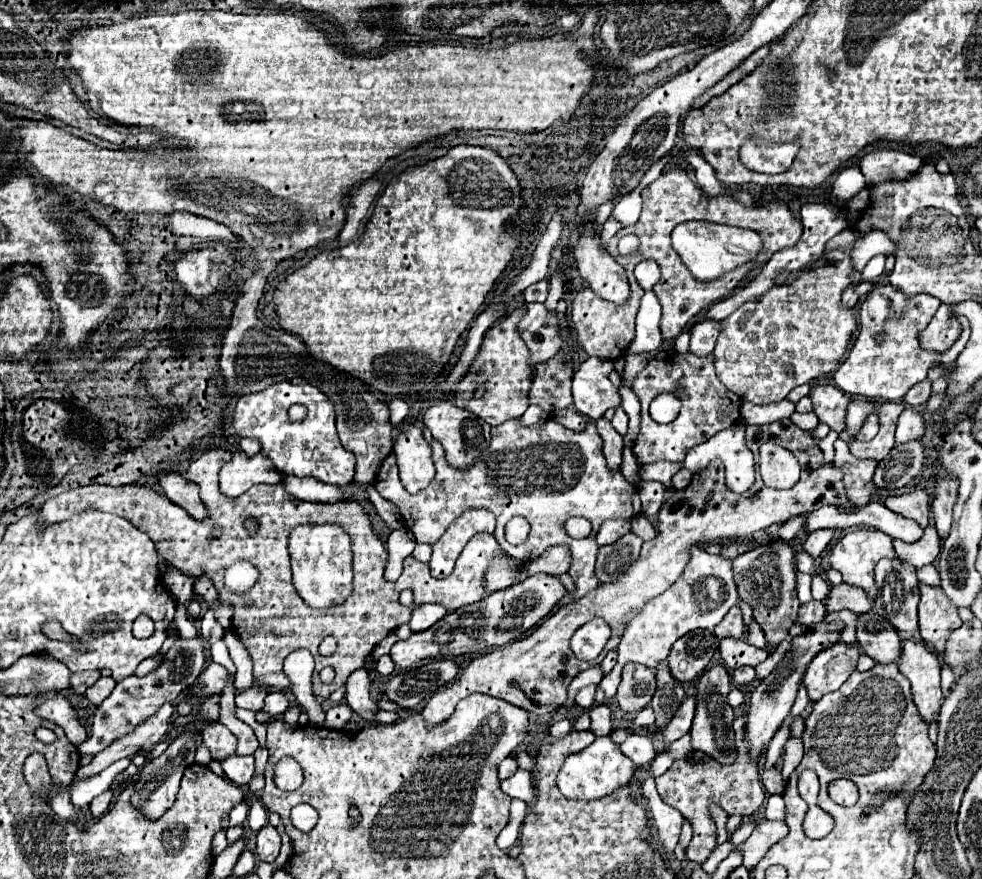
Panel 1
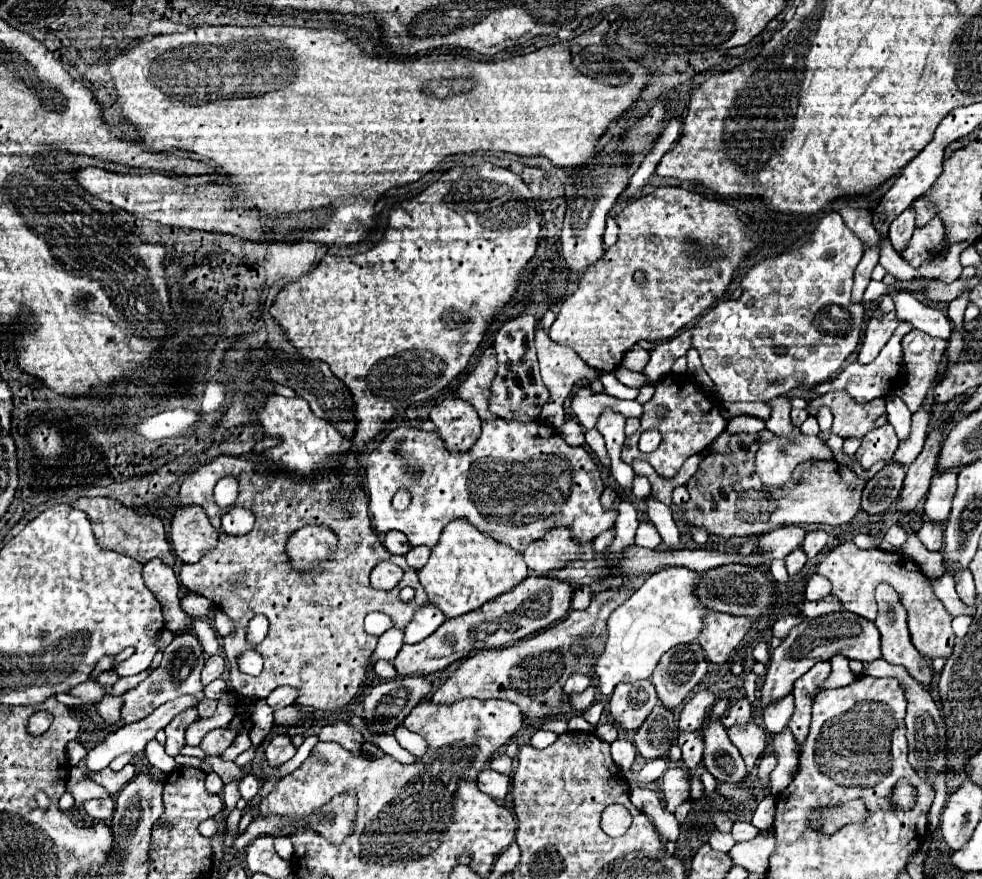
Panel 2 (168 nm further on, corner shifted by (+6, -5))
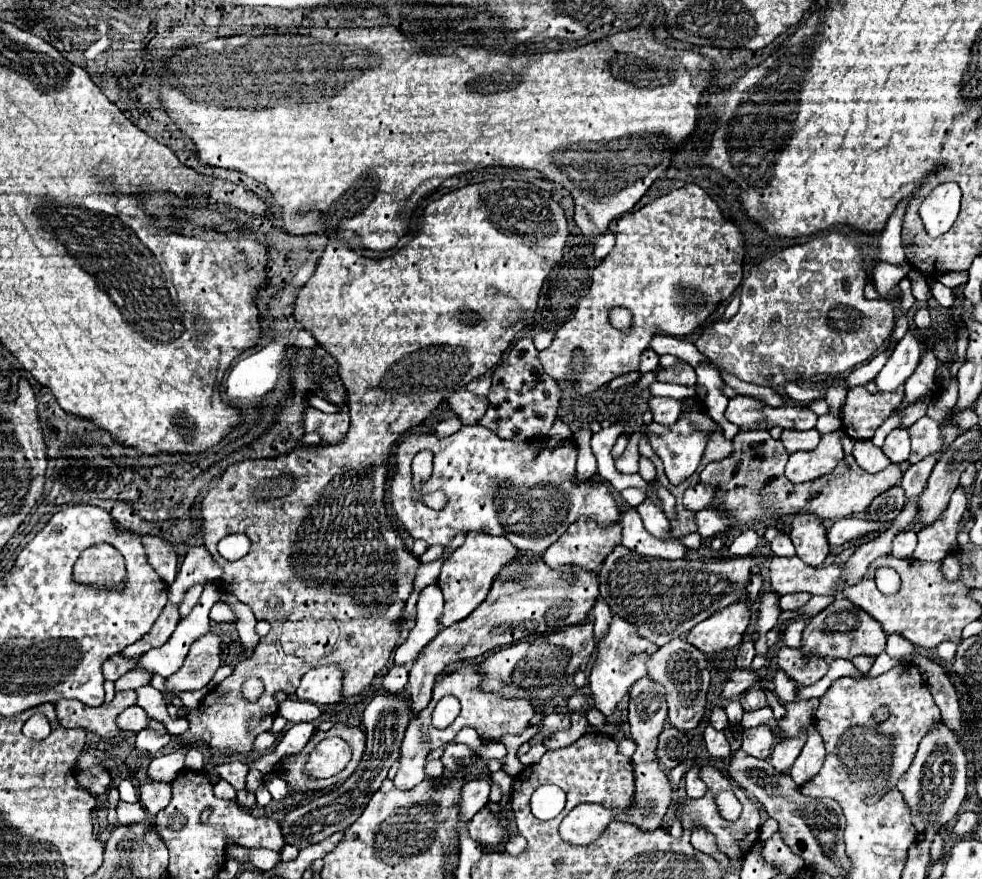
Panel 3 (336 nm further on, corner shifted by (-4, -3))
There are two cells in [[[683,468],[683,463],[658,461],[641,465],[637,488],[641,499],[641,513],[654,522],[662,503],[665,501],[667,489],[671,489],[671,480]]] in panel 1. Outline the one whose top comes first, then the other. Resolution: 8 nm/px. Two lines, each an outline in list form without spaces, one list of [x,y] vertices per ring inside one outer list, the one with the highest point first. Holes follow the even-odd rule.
[[[658,461],[651,464],[641,465],[639,479],[641,481],[655,481],[662,483],[668,490],[671,489],[671,480],[683,468],[683,463],[670,461]]]
[[[641,480],[638,481],[637,488],[641,499],[641,513],[646,519],[654,522],[665,501],[667,488],[659,482]]]

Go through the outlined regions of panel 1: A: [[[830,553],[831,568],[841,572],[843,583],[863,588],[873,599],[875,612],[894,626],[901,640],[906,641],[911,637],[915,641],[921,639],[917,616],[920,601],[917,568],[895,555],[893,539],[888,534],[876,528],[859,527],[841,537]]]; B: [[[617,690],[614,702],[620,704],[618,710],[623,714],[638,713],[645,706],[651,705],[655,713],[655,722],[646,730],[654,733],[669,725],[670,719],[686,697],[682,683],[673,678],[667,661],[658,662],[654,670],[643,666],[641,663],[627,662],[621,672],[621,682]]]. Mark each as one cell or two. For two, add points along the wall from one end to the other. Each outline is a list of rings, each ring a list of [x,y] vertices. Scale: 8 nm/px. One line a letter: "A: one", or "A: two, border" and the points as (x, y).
A: two, border (894, 554), (892, 557), (883, 557), (874, 567), (873, 578), (876, 593), (873, 599)
B: two, border (654, 670), (655, 689), (650, 700), (651, 704)

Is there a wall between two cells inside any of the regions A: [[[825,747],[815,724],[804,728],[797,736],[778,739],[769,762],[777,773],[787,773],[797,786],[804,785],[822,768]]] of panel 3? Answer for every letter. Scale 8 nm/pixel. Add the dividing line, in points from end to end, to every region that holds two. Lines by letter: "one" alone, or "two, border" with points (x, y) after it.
A: two, border (807, 728), (805, 740), (789, 769), (789, 773)

